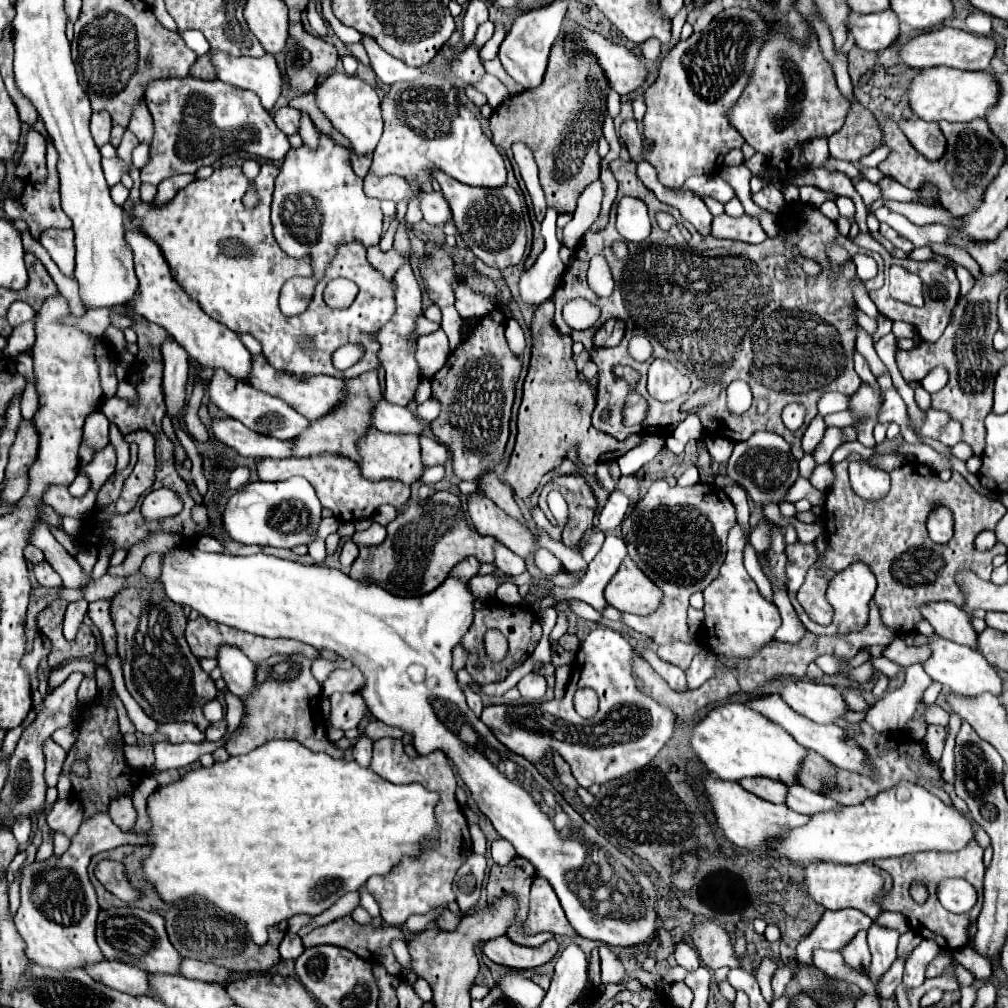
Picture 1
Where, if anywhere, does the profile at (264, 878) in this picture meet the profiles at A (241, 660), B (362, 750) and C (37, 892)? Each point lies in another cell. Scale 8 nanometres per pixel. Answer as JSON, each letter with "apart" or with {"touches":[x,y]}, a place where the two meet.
{"A":"apart","B":{"touches":[360,765]},"C":{"touches":[146,837]}}

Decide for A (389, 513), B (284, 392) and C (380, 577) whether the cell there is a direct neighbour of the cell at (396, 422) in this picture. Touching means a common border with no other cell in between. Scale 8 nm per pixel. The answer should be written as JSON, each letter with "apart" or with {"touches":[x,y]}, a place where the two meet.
{"A":"apart","B":"apart","C":"apart"}

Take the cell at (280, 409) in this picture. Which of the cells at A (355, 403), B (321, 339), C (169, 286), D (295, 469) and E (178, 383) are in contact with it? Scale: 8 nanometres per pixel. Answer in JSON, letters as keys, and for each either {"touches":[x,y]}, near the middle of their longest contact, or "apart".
{"A":{"touches":[302,432]},"B":"apart","C":{"touches":[231,375]},"D":"apart","E":"apart"}

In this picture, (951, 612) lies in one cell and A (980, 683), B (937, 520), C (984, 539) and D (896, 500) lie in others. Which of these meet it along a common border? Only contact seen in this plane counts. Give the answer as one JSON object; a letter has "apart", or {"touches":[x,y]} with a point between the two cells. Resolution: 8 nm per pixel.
{"A":{"touches":[954,641]},"B":"apart","C":"apart","D":{"touches":[937,600]}}

